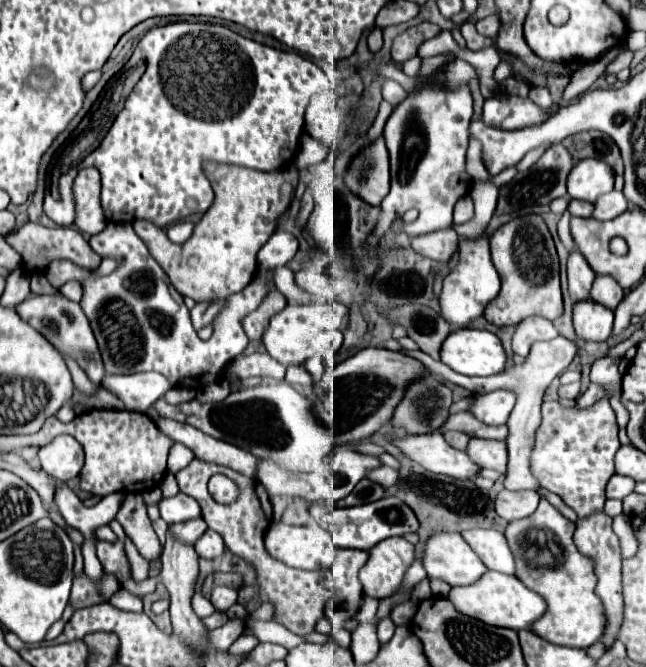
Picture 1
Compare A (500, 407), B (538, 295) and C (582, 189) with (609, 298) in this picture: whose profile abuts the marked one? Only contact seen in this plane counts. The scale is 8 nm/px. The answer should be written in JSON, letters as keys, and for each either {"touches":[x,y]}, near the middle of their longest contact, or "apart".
{"A":"apart","B":"apart","C":"apart"}

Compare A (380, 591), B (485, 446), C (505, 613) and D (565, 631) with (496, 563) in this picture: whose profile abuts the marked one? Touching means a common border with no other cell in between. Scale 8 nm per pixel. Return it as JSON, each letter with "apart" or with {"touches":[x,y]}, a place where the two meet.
{"A":"apart","B":"apart","C":{"touches":[501,572]},"D":{"touches":[510,551]}}

